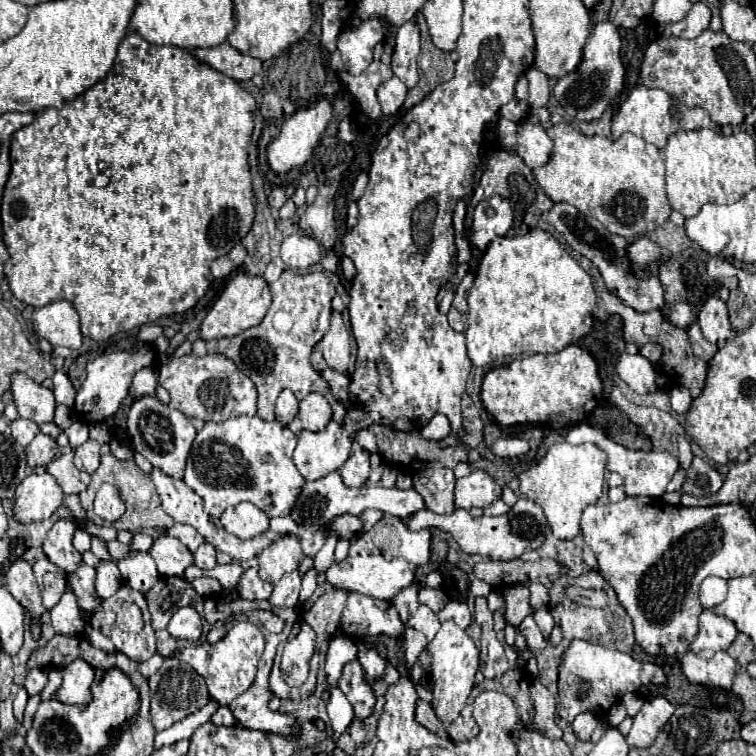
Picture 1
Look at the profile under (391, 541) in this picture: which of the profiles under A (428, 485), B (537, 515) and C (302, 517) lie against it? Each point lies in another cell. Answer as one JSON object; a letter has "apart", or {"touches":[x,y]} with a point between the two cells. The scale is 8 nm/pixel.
{"A":"apart","B":{"touches":[417,530]},"C":{"touches":[395,516]}}

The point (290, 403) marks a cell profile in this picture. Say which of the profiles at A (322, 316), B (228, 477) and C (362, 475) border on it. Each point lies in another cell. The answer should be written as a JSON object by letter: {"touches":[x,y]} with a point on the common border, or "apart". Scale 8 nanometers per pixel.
{"A":{"touches":[278,395]},"B":{"touches":[280,422]},"C":"apart"}

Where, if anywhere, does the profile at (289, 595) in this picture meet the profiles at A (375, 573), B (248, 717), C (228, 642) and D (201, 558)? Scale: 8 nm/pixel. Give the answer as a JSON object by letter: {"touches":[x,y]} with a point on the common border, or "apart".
{"A":"apart","B":{"touches":[281,606]},"C":"apart","D":"apart"}

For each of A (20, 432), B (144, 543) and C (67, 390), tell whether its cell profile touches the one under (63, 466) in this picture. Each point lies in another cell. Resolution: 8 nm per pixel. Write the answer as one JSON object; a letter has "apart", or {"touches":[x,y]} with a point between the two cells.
{"A":"apart","B":"apart","C":"apart"}

